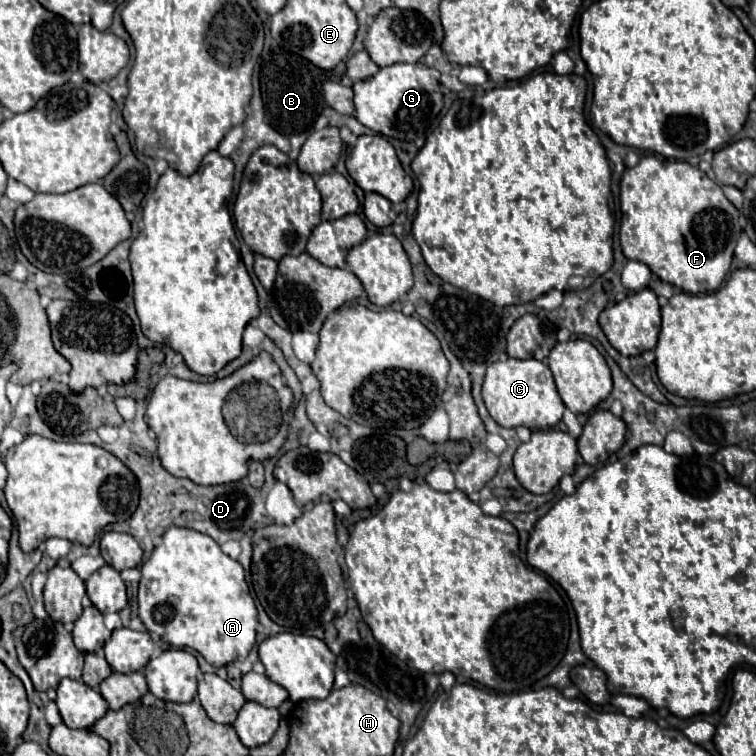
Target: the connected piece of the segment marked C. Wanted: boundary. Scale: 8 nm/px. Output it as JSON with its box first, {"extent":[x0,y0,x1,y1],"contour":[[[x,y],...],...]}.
{"extent":[481,358,565,430],"contour":[[[507,358],[507,360],[493,362],[487,368],[481,396],[491,418],[503,428],[527,426],[529,430],[547,430],[553,428],[565,412],[565,404],[557,394],[549,366],[535,358],[529,360]]]}

